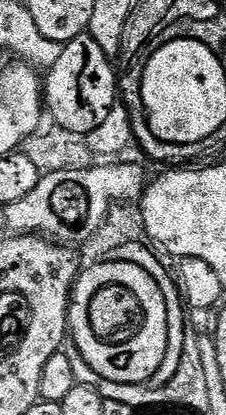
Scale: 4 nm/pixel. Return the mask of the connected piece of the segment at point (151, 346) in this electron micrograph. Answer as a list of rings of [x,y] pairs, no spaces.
[[[107,259],[105,267],[105,277],[113,273],[117,281],[125,281],[141,301],[145,301],[145,309],[149,309],[149,325],[145,325],[145,333],[133,341],[133,349],[129,349],[129,357],[125,361],[133,361],[133,365],[121,365],[121,357],[113,357],[117,365],[89,365],[96,374],[119,385],[132,387],[137,383],[143,383],[155,376],[162,367],[169,349],[169,313],[167,311],[167,301],[165,295],[157,283],[156,279],[145,269],[135,263],[127,261],[117,261],[121,259]]]

